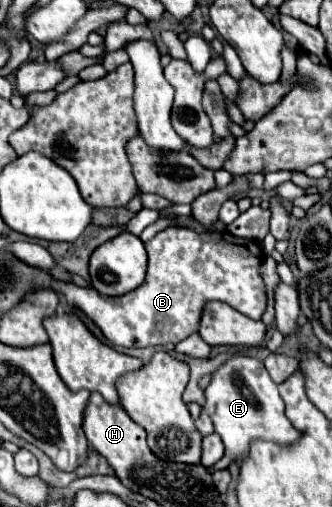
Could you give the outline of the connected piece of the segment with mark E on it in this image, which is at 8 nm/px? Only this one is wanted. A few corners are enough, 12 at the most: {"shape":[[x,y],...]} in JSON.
{"shape":[[232,357],[204,393],[226,445],[212,469],[240,463],[256,439],[292,445],[262,361]]}

